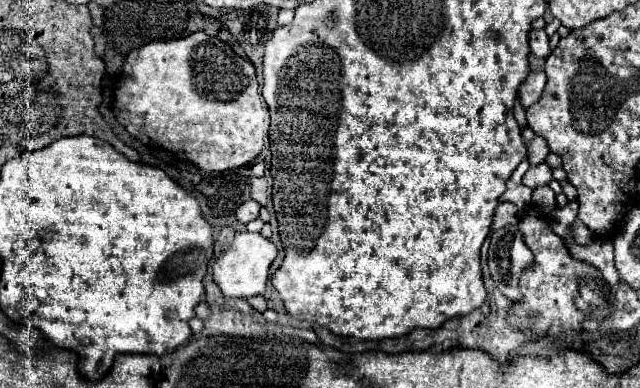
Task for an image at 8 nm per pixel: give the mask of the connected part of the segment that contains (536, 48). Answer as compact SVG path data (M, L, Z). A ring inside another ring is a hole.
M531 30L529 32L529 44L531 44L531 52L535 58L547 58L551 54L551 46L549 46L549 36L545 34L545 30Z

